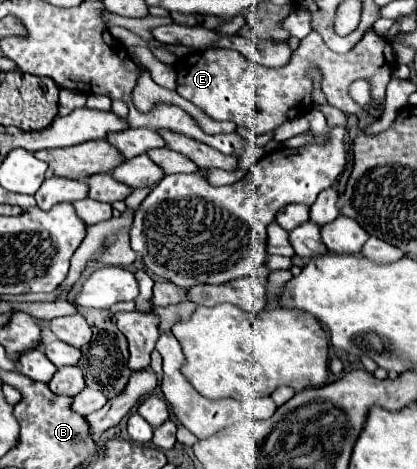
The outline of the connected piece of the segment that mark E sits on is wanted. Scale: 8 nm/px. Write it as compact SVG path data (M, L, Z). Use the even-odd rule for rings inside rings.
M312 31L306 39L300 41L300 47L294 51L290 63L284 67L266 69L262 65L248 61L244 55L232 49L208 49L204 53L194 53L176 61L174 67L178 71L176 91L184 99L198 105L216 121L232 121L260 135L274 131L286 119L308 113L312 109L310 69L318 69L322 73L322 91L326 93L328 101L346 115L358 115L364 111L348 95L348 87L356 79L368 79L372 85L374 105L382 105L386 85L390 83L392 69L396 67L396 57L392 53L390 43L378 37L374 31L368 31L360 39L360 43L344 55L330 51L324 39L316 31Z

